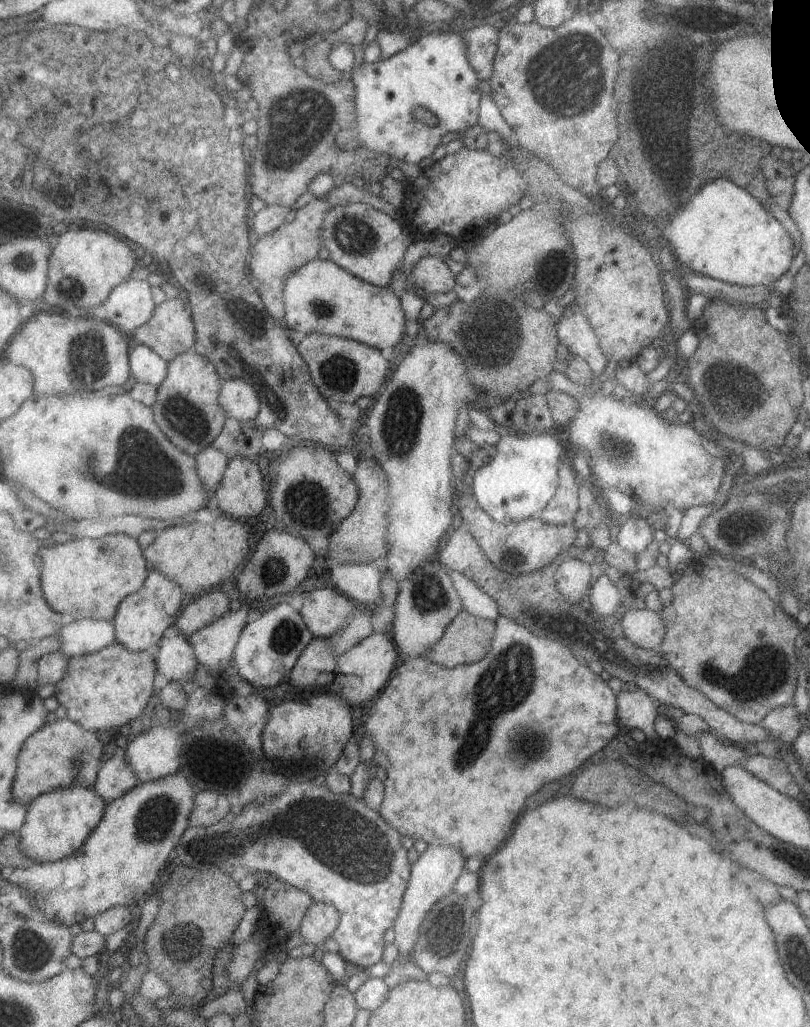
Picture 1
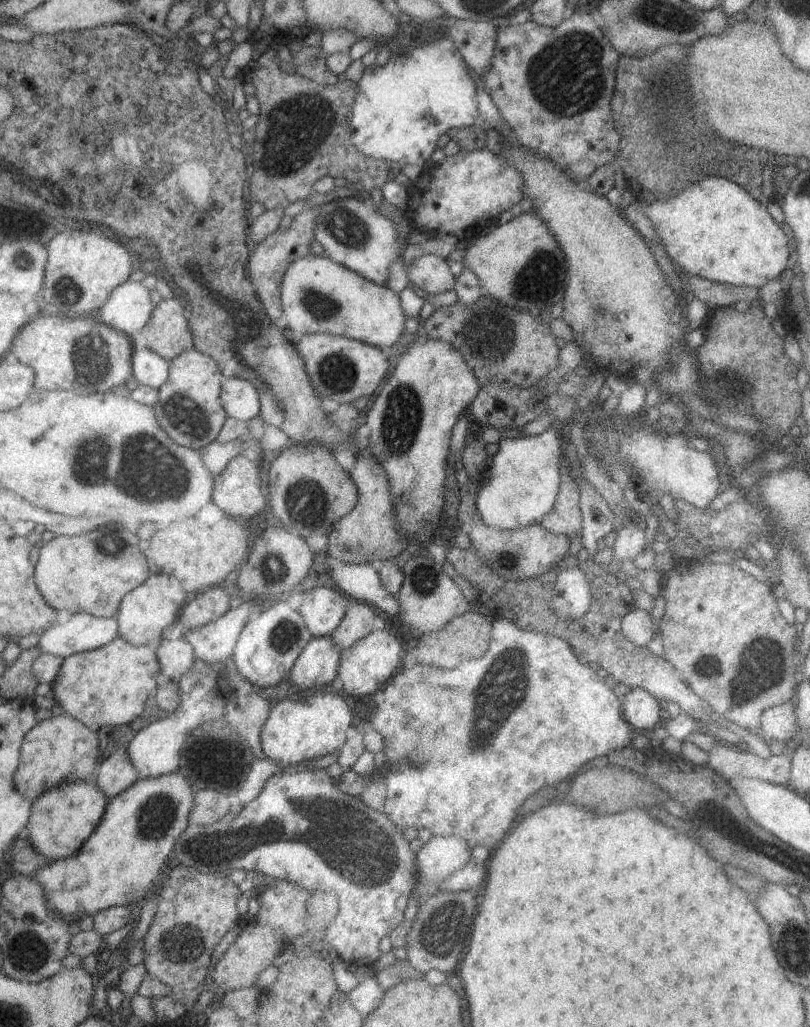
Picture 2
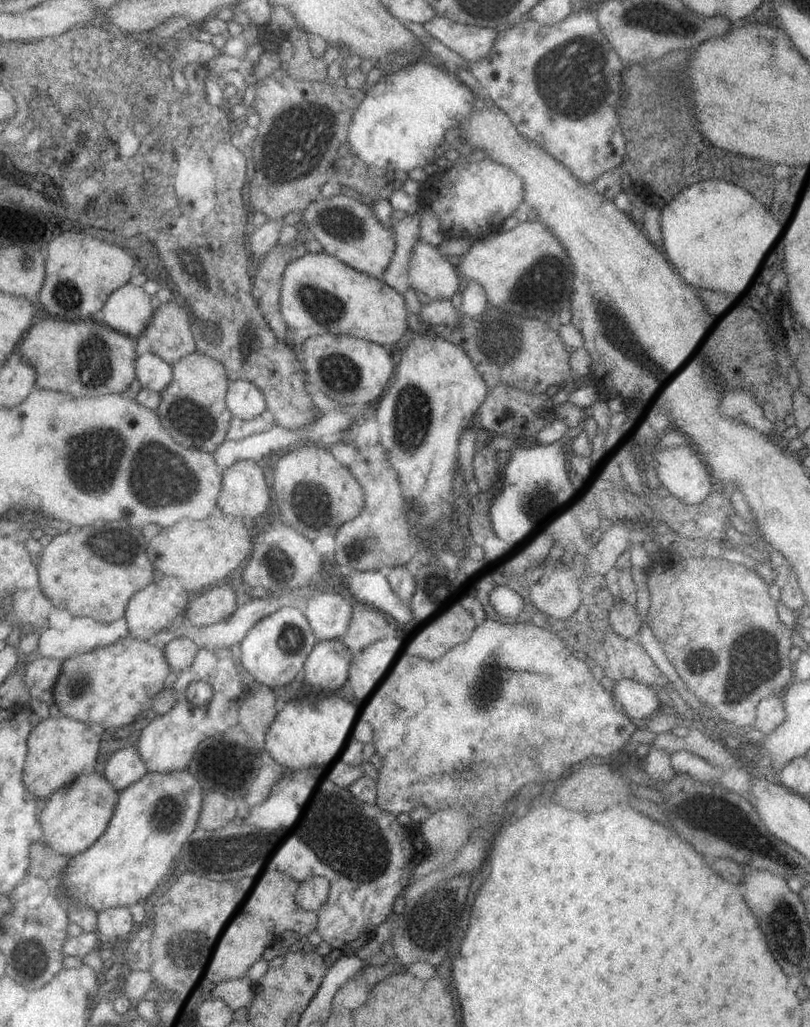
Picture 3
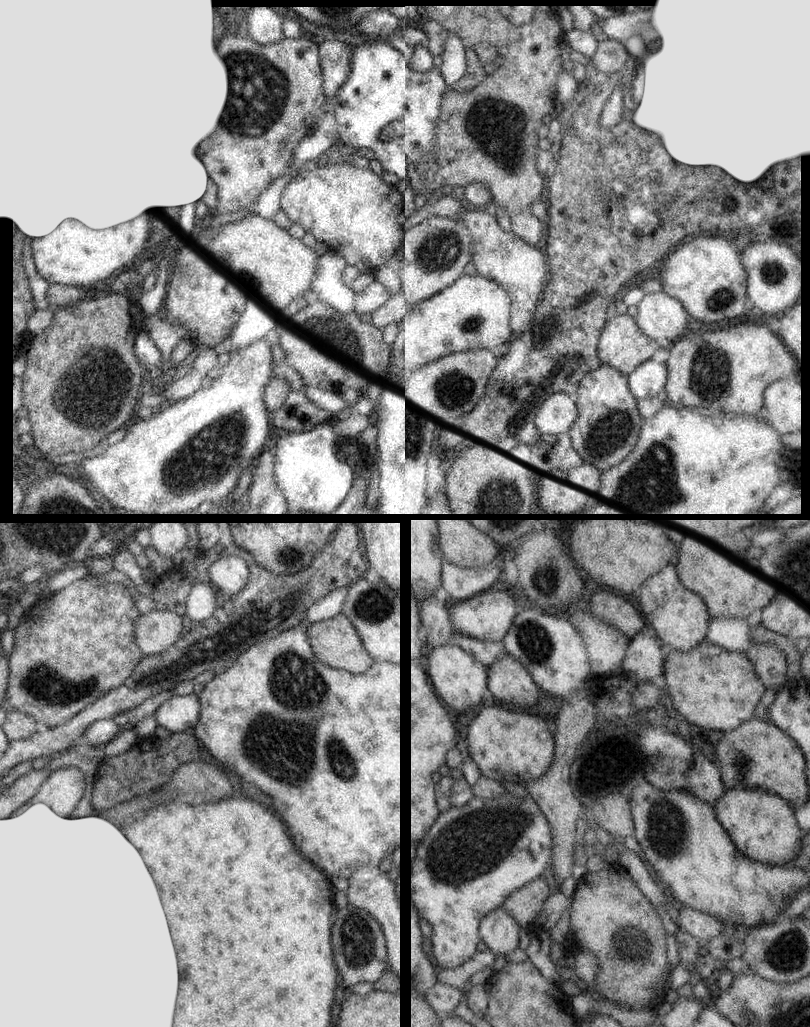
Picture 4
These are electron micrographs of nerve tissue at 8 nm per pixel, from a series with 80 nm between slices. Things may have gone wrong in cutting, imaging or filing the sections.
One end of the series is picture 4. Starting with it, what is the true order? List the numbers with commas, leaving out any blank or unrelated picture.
4, 1, 2, 3

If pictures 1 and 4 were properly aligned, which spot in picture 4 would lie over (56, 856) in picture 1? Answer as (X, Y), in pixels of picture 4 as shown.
(762, 857)

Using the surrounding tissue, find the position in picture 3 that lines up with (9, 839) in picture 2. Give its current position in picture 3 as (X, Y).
(12, 842)

